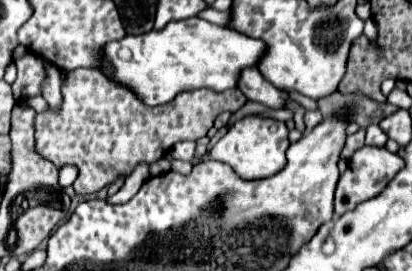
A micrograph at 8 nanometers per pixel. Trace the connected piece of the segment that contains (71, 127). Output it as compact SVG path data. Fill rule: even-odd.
M76 68L68 72L66 84L62 84L62 108L54 112L36 114L36 148L38 152L56 164L78 166L80 174L74 182L74 190L82 196L96 194L98 190L114 184L118 176L130 176L140 162L156 162L182 140L198 140L212 128L214 118L220 112L236 112L248 100L240 90L234 92L182 92L170 104L148 106L140 102L122 84L108 80L100 70Z

